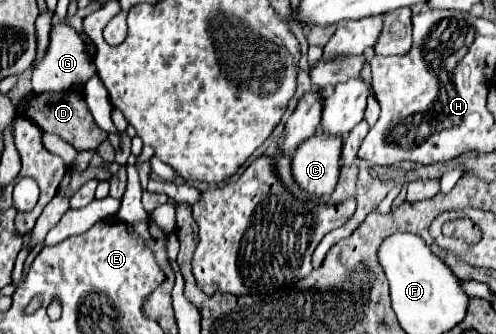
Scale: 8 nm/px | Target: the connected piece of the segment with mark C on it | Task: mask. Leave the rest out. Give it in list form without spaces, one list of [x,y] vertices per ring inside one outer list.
[[[316,132],[308,138],[292,158],[294,182],[314,200],[330,196],[338,184],[342,140]]]

